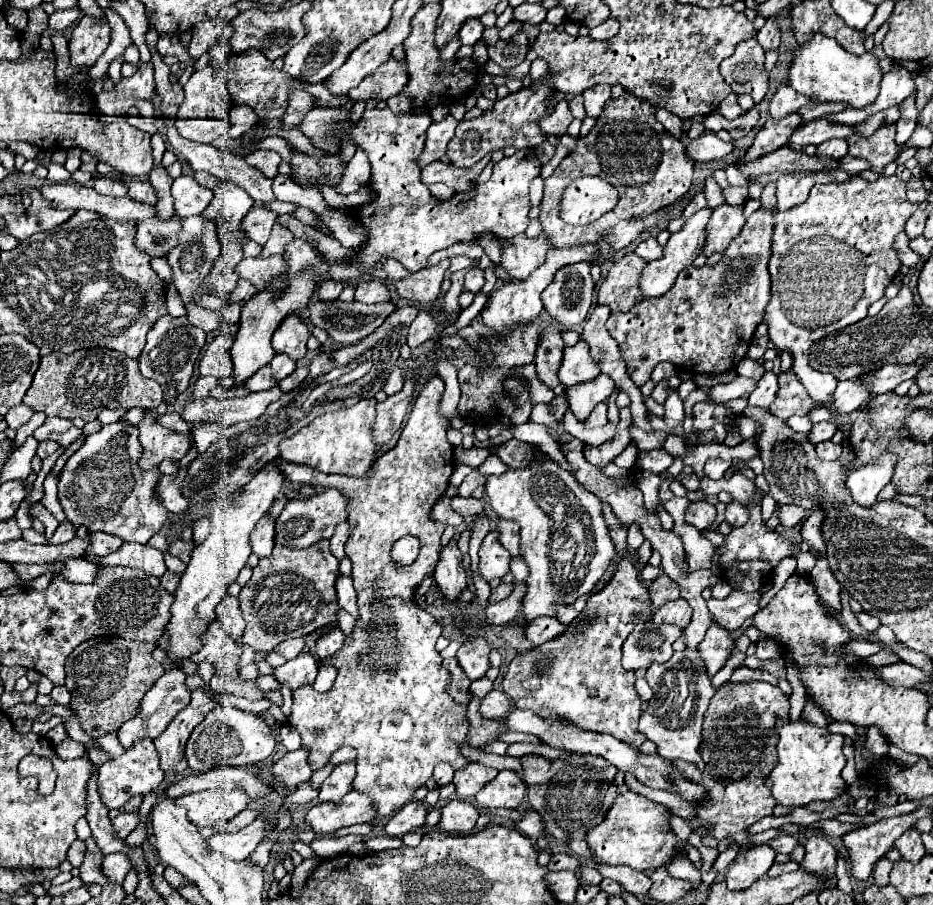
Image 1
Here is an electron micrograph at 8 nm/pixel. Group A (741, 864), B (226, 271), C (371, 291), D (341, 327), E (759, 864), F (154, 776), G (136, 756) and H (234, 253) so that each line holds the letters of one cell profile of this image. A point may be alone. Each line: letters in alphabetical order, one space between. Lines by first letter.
A E
B H
C
D
F G

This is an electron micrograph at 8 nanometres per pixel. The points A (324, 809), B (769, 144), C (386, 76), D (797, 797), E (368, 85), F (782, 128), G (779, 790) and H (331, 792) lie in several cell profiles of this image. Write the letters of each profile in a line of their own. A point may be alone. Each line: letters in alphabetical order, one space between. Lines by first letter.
A
B F
C E
D G
H

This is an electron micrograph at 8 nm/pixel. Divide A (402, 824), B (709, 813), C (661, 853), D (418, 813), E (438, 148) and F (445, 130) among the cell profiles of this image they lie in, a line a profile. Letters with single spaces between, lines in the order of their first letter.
A D
B
C
E F

